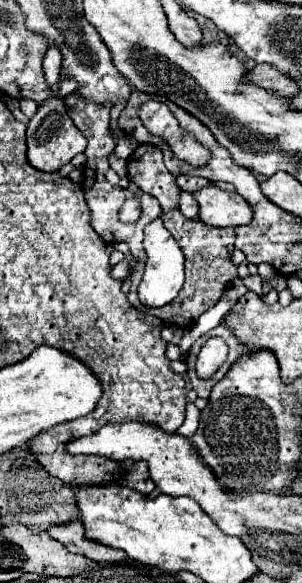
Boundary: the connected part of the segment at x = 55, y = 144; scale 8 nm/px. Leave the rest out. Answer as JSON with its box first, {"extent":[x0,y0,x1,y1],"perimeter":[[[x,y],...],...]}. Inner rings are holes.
{"extent":[27,98,87,172],"perimeter":[[[51,98],[47,104],[39,106],[35,116],[27,124],[27,158],[31,166],[41,172],[57,172],[61,166],[69,164],[85,148],[87,148],[85,136],[73,126],[73,120],[69,118],[59,98]]]}

